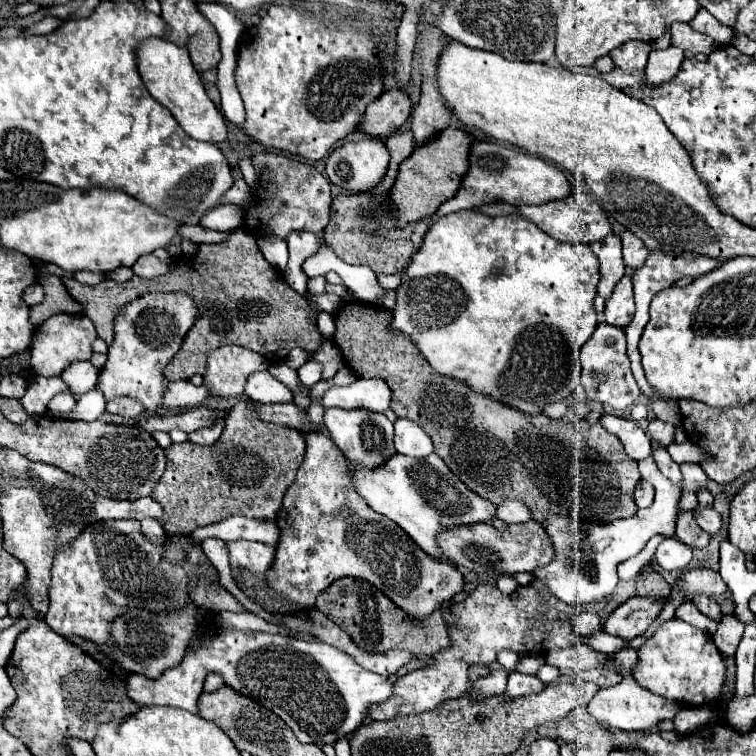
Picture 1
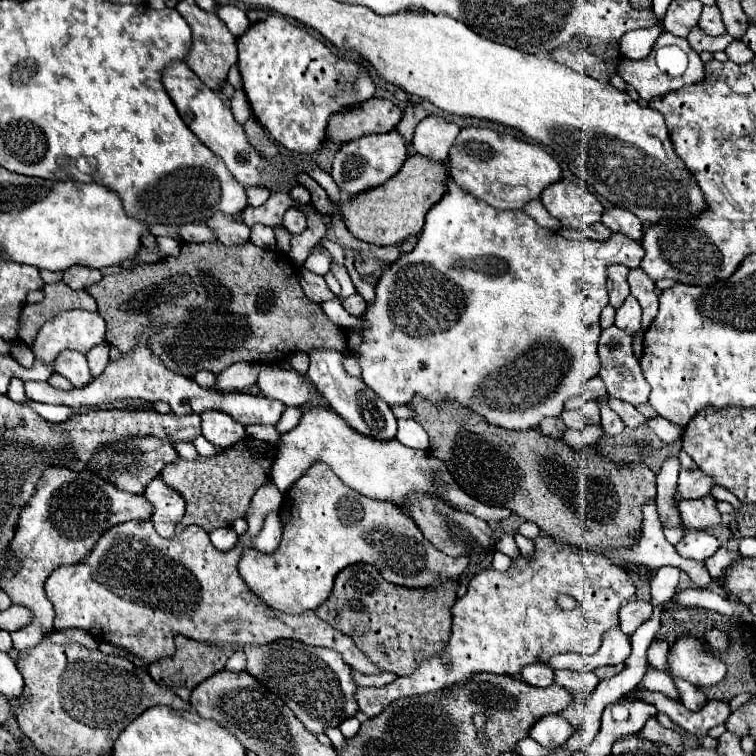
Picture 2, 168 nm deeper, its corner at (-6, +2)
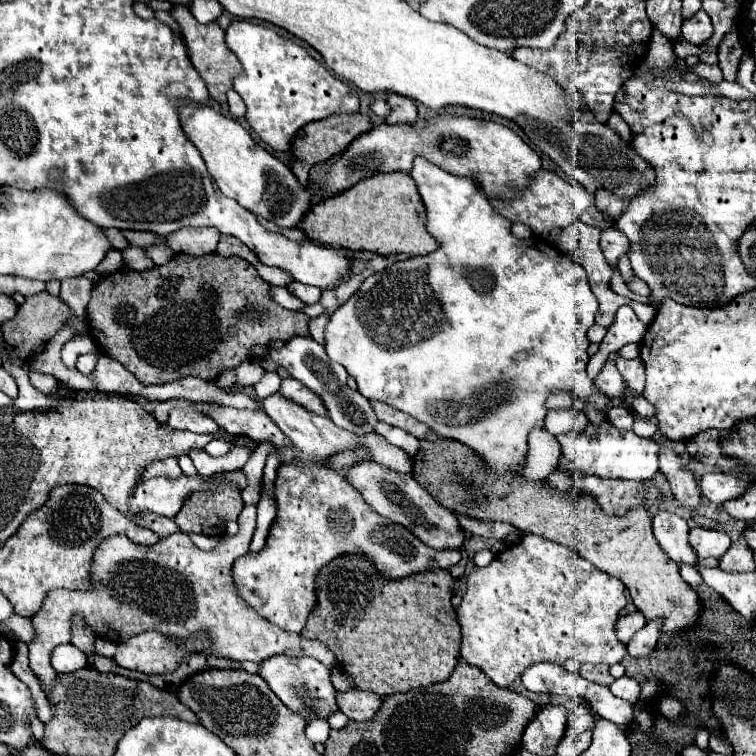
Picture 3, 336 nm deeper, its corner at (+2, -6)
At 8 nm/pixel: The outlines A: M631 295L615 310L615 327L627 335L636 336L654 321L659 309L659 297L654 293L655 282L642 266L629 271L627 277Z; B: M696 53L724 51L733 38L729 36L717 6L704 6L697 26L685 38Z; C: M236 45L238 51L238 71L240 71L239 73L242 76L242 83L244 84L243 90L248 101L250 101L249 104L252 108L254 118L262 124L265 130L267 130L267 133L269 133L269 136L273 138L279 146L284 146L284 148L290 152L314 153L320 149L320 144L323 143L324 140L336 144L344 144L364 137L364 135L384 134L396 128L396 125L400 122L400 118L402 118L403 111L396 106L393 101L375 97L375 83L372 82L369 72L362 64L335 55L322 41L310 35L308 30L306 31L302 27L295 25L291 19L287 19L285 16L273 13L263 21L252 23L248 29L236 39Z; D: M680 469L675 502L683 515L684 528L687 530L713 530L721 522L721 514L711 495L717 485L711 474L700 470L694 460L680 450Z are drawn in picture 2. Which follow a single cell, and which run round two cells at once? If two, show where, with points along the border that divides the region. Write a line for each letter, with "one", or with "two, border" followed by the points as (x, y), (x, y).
A: two, border (631, 293), (640, 305), (643, 328)
B: two, border (697, 26), (712, 36), (726, 33)
C: two, border (375, 97), (334, 112), (326, 123), (325, 139)
D: two, border (710, 495), (682, 497), (677, 502)

